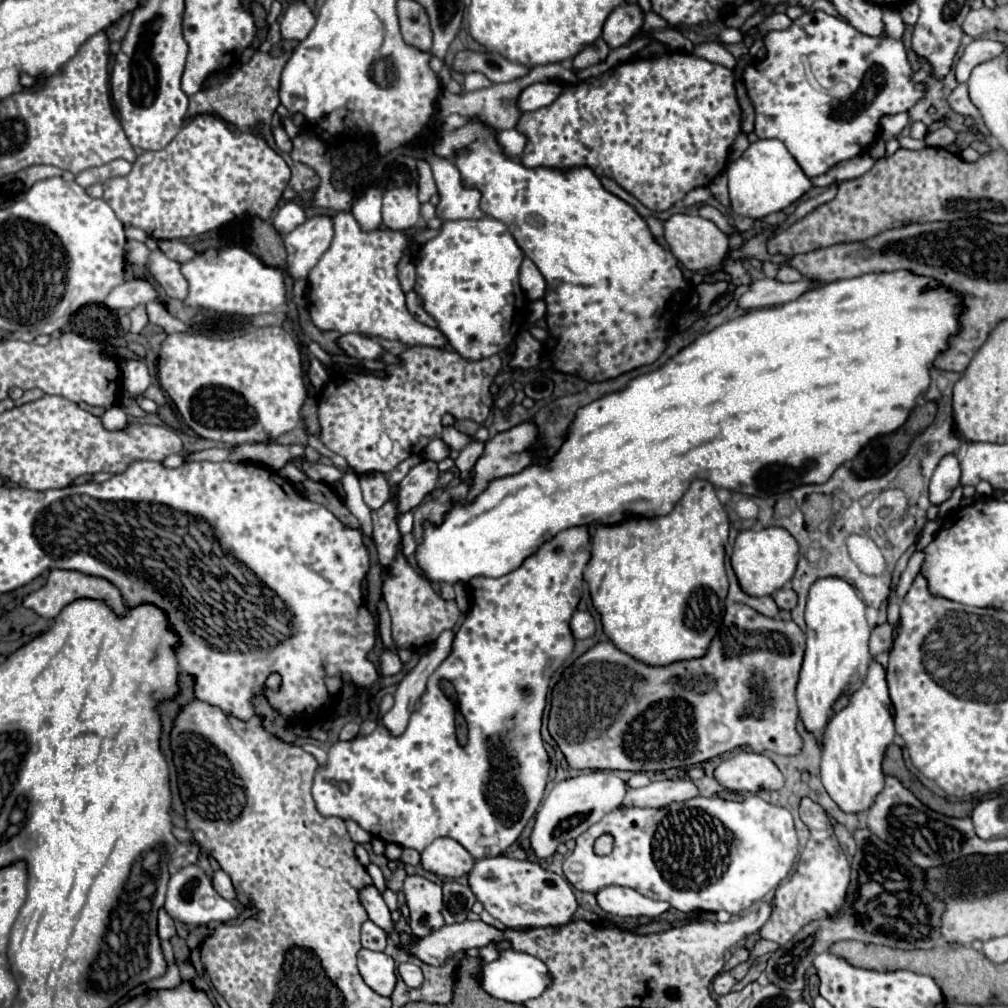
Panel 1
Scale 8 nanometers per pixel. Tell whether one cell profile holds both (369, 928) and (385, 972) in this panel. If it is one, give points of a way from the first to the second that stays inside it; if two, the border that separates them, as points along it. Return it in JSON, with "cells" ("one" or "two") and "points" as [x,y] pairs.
{"cells":"two","points":[[363,947],[367,948],[368,950],[373,950],[376,952],[386,951]]}

